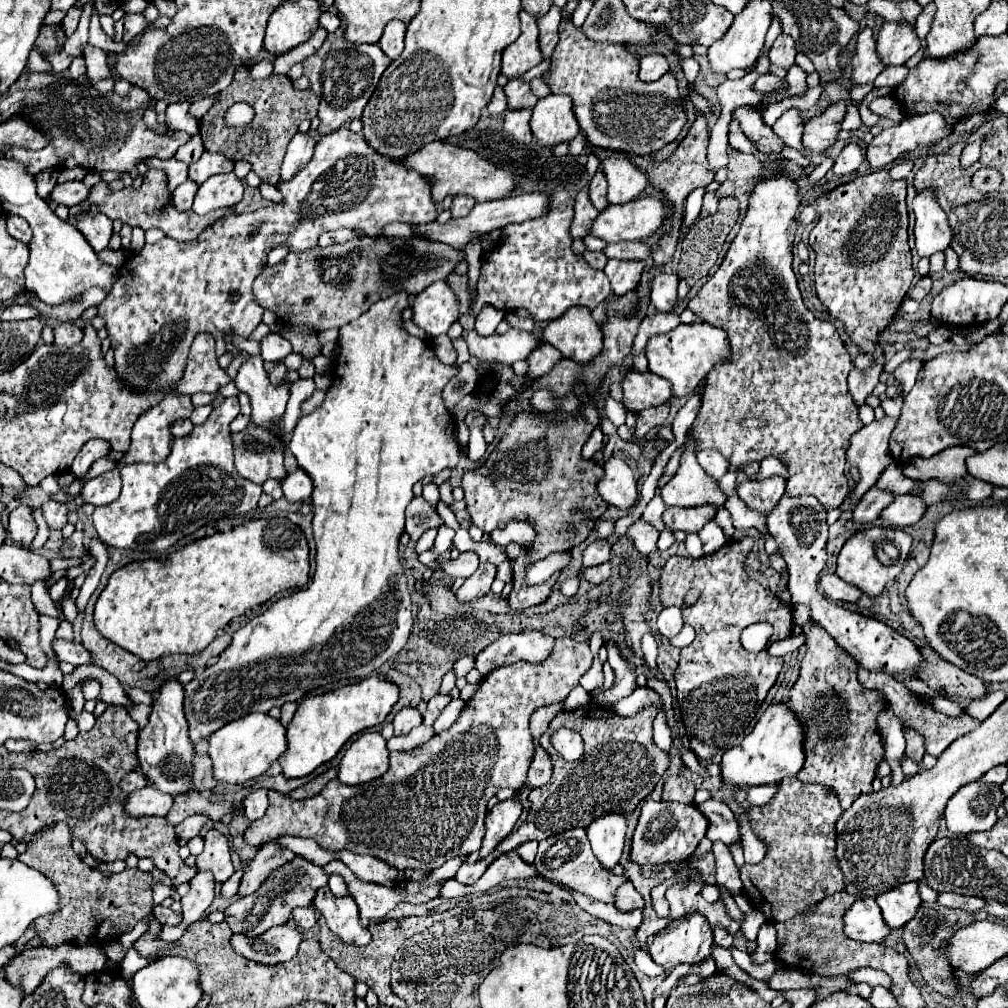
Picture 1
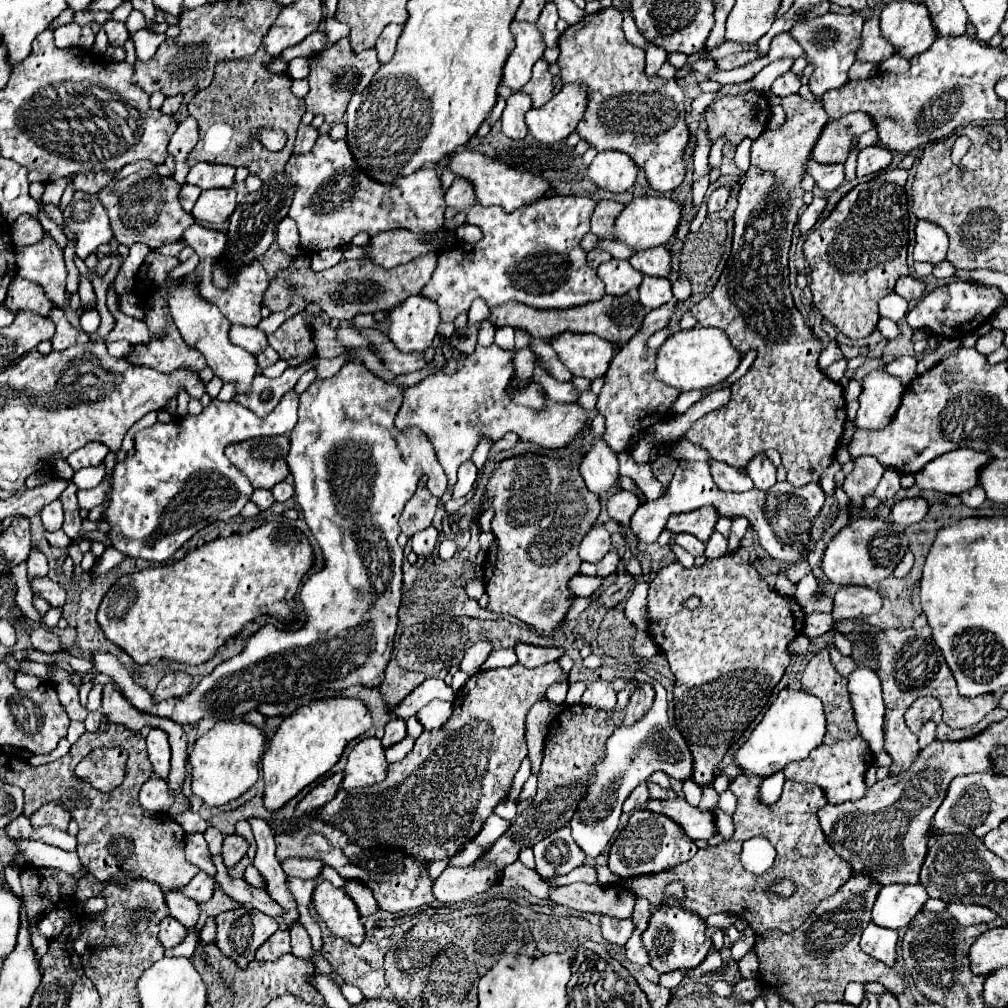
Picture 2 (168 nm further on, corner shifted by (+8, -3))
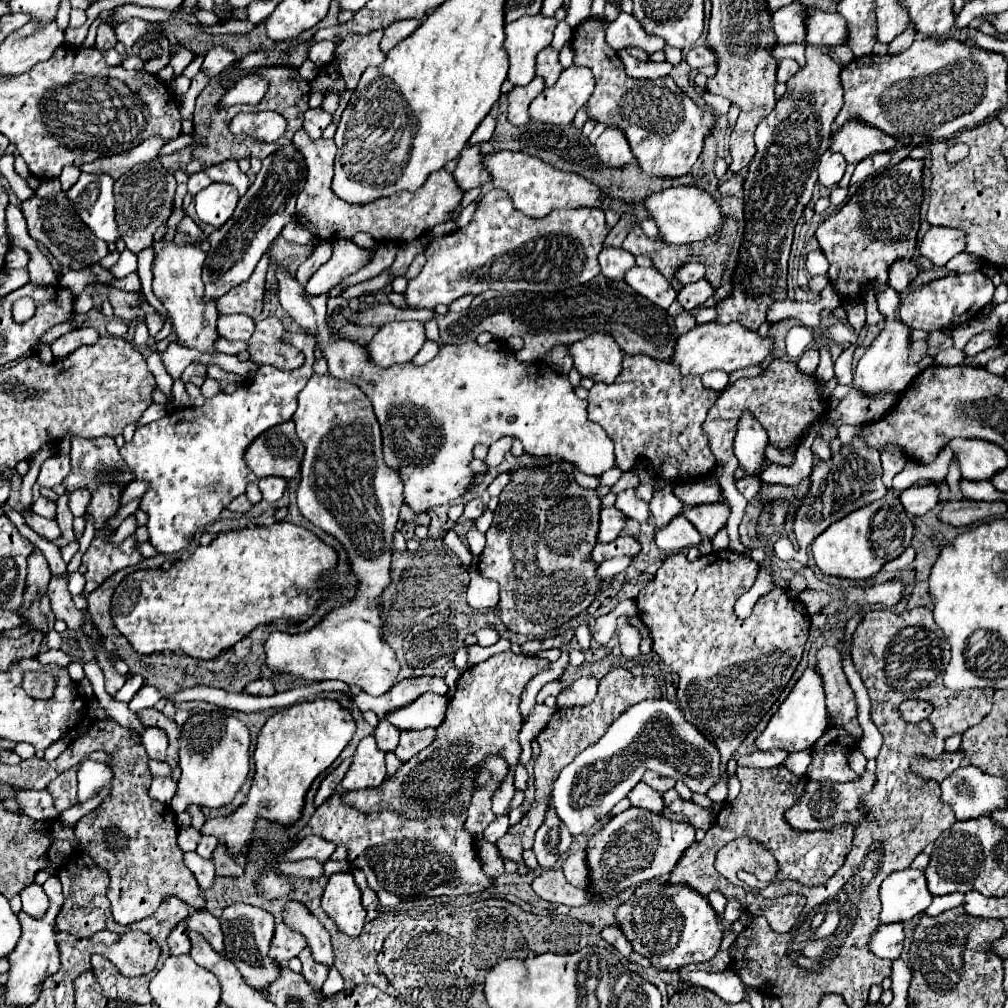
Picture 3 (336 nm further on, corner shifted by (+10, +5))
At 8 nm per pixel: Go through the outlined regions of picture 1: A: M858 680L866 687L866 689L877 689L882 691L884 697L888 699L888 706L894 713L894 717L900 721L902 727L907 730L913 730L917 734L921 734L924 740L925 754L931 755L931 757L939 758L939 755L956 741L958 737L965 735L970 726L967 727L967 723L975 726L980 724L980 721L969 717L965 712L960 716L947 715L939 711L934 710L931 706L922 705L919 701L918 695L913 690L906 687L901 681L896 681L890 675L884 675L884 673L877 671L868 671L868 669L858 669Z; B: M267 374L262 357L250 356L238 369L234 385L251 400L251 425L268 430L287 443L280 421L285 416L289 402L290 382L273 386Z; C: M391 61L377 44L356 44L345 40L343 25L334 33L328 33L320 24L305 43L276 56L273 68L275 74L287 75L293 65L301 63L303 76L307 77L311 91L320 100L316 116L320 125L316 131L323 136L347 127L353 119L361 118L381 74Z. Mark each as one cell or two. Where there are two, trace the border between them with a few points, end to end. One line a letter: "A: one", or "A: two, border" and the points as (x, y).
A: one
B: one
C: two, border (328, 33), (320, 47), (299, 62)

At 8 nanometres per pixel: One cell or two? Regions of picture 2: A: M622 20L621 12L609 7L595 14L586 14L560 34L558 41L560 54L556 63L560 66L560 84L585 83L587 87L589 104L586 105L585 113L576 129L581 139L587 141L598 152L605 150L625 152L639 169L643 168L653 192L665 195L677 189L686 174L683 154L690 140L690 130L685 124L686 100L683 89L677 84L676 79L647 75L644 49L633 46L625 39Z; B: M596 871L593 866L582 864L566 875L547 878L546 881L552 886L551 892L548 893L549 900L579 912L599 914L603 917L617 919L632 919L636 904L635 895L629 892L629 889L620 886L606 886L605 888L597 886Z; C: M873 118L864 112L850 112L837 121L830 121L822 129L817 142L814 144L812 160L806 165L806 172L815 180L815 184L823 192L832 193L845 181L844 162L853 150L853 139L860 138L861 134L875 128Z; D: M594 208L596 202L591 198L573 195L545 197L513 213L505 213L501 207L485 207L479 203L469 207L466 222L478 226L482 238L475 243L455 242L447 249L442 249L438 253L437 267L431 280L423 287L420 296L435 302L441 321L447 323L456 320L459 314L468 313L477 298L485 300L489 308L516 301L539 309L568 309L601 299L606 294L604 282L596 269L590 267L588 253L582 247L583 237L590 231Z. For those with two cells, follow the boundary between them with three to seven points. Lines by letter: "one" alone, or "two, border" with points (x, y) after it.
A: one
B: two, border (595, 884), (578, 881), (552, 887)
C: two, border (812, 159), (821, 163), (840, 162), (843, 164)
D: one

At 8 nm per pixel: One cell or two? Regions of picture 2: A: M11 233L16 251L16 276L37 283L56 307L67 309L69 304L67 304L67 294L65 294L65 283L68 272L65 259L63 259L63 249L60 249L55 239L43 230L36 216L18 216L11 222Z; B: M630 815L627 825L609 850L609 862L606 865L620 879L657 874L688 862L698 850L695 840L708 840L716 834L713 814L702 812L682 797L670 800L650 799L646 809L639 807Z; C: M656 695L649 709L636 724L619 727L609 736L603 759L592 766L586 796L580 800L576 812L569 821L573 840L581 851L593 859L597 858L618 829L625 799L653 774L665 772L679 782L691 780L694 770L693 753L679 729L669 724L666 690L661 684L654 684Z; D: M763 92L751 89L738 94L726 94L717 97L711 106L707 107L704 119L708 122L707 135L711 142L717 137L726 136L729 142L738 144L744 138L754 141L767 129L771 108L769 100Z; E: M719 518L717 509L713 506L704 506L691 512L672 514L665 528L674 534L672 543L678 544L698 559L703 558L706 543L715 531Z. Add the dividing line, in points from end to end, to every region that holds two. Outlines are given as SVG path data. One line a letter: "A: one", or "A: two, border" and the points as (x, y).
A: two, border (46, 232), (36, 243), (15, 246)
B: two, border (645, 809), (666, 815), (694, 841)
C: one
D: one
E: two, border (674, 534), (687, 531), (705, 543)

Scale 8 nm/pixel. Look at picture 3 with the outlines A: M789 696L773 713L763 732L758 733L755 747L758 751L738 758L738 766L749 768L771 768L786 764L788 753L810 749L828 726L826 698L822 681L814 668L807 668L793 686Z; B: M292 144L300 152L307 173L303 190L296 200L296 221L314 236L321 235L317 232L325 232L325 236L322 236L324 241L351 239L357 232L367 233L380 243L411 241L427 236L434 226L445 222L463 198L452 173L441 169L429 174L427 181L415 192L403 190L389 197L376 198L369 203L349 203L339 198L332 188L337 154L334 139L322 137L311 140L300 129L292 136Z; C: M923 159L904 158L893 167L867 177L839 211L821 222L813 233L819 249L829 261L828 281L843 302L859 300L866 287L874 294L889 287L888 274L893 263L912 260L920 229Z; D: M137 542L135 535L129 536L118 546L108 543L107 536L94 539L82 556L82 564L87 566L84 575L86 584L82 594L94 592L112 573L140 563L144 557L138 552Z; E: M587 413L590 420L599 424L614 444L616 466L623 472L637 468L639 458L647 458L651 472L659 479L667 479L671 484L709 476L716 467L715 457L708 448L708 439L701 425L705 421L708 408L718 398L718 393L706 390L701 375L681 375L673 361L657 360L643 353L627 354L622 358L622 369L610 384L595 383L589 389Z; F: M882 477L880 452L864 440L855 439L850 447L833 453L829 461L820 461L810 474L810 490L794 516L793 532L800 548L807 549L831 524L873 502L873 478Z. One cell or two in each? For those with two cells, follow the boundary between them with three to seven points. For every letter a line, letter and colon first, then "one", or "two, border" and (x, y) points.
A: two, border (758, 751), (775, 749), (784, 750), (787, 753)
B: one
C: one
D: one
E: one
F: one

